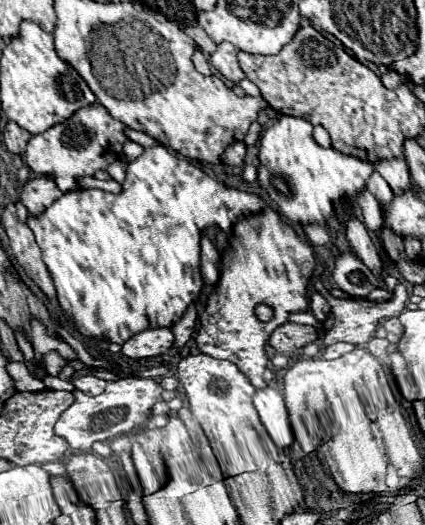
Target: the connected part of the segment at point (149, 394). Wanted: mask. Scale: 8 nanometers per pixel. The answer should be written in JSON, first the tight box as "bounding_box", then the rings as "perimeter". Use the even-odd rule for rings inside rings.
{"bounding_box":[55,378,163,452],"perimeter":[[[125,378],[107,382],[105,392],[99,396],[87,396],[79,390],[73,390],[75,402],[57,420],[55,434],[65,438],[73,450],[87,452],[91,444],[97,440],[111,440],[115,436],[127,434],[143,426],[143,422],[147,422],[151,414],[153,404],[163,400],[161,392],[163,392],[161,384],[157,384],[151,378]]]}

